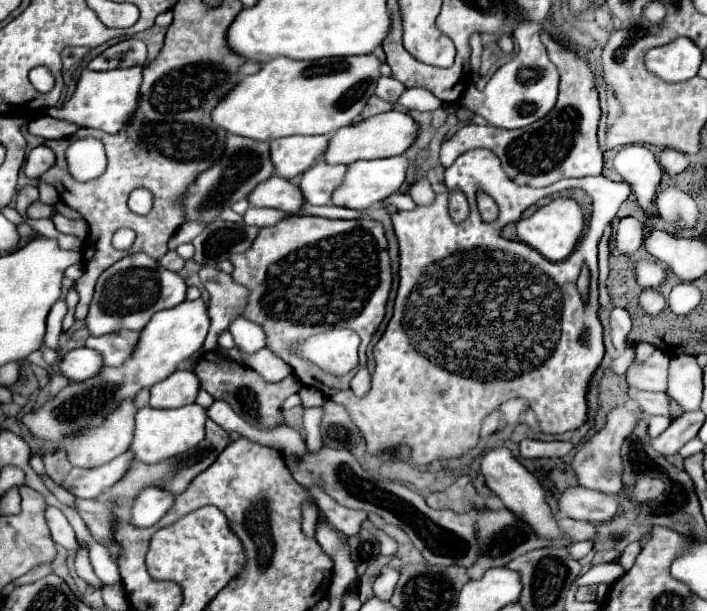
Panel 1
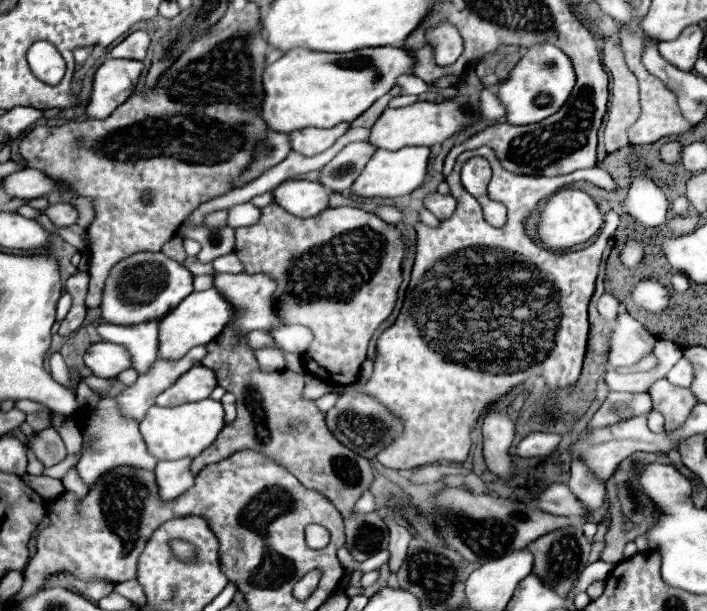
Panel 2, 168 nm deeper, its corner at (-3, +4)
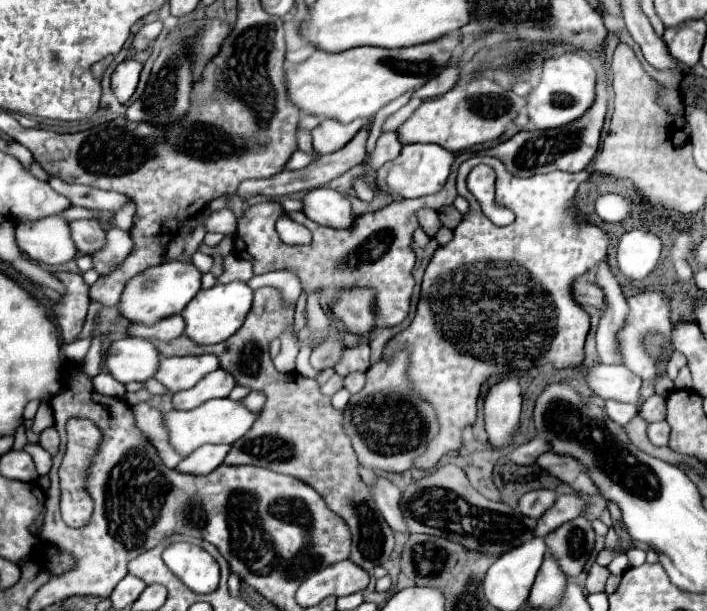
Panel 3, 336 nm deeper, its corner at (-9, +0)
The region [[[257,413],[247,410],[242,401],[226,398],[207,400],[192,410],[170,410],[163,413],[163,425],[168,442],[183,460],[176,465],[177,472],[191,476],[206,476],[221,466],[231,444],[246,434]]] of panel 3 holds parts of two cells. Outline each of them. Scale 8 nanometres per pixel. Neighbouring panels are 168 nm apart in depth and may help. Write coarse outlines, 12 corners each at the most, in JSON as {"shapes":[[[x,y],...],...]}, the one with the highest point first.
{"shapes":[[[207,400],[163,413],[168,442],[186,457],[231,445],[257,413],[242,401]],[[203,444],[183,457],[177,472],[206,476],[221,466],[231,445]]]}

